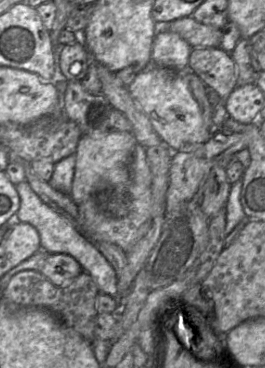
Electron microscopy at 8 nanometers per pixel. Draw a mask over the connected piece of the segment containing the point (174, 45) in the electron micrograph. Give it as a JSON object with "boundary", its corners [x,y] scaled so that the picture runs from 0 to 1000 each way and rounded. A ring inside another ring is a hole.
{"boundary":[[[592,84],[574,122],[570,171],[581,179],[702,193],[725,133],[668,90]]]}

